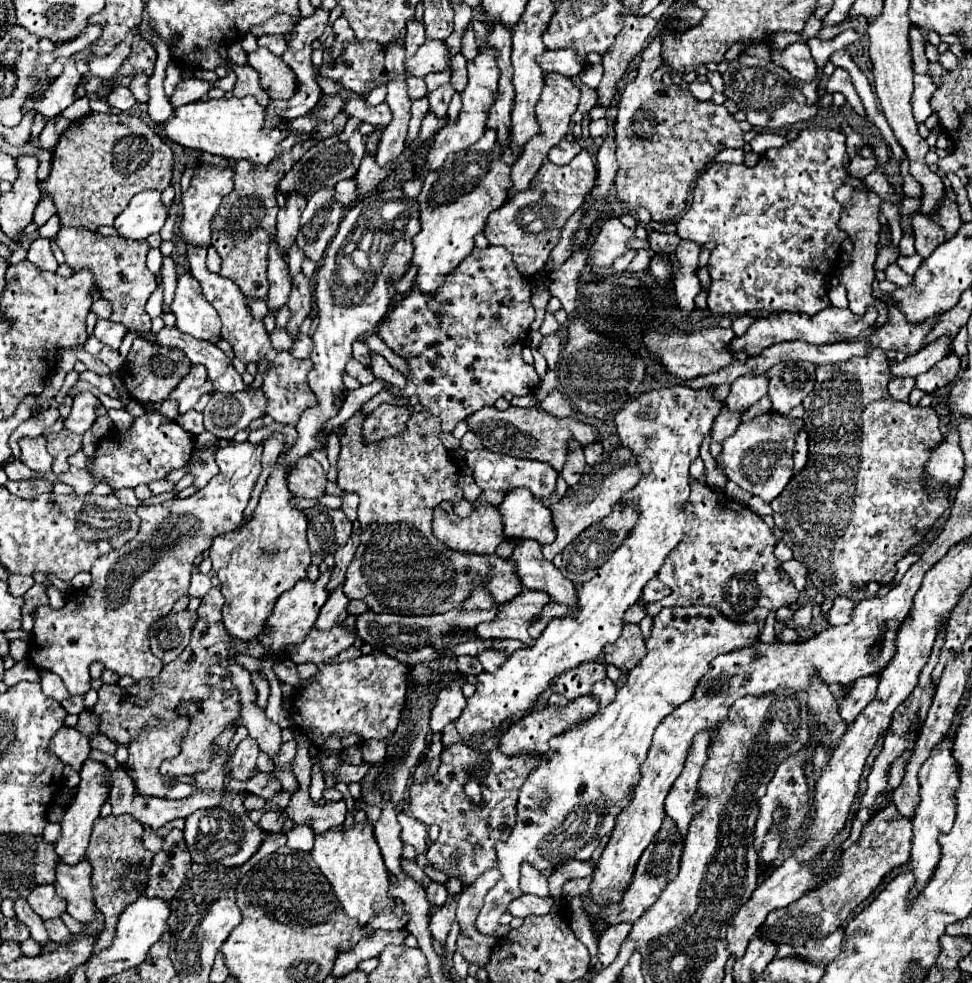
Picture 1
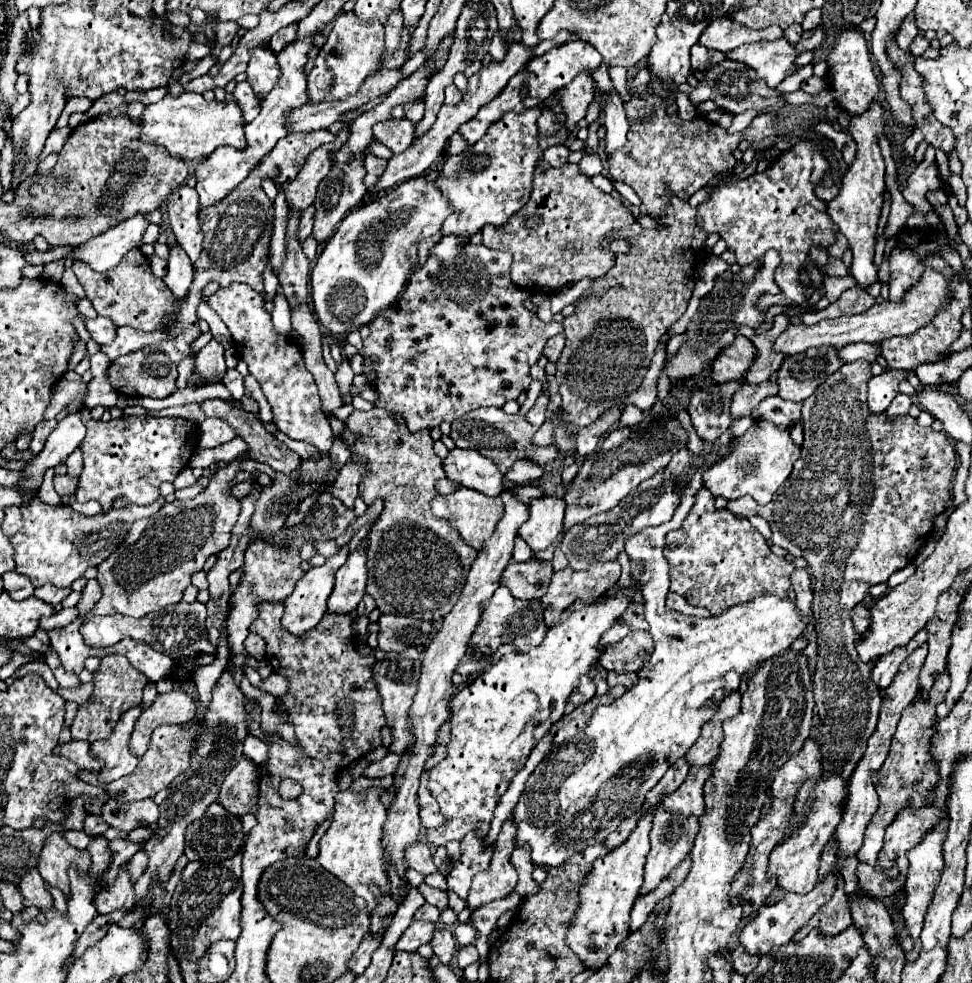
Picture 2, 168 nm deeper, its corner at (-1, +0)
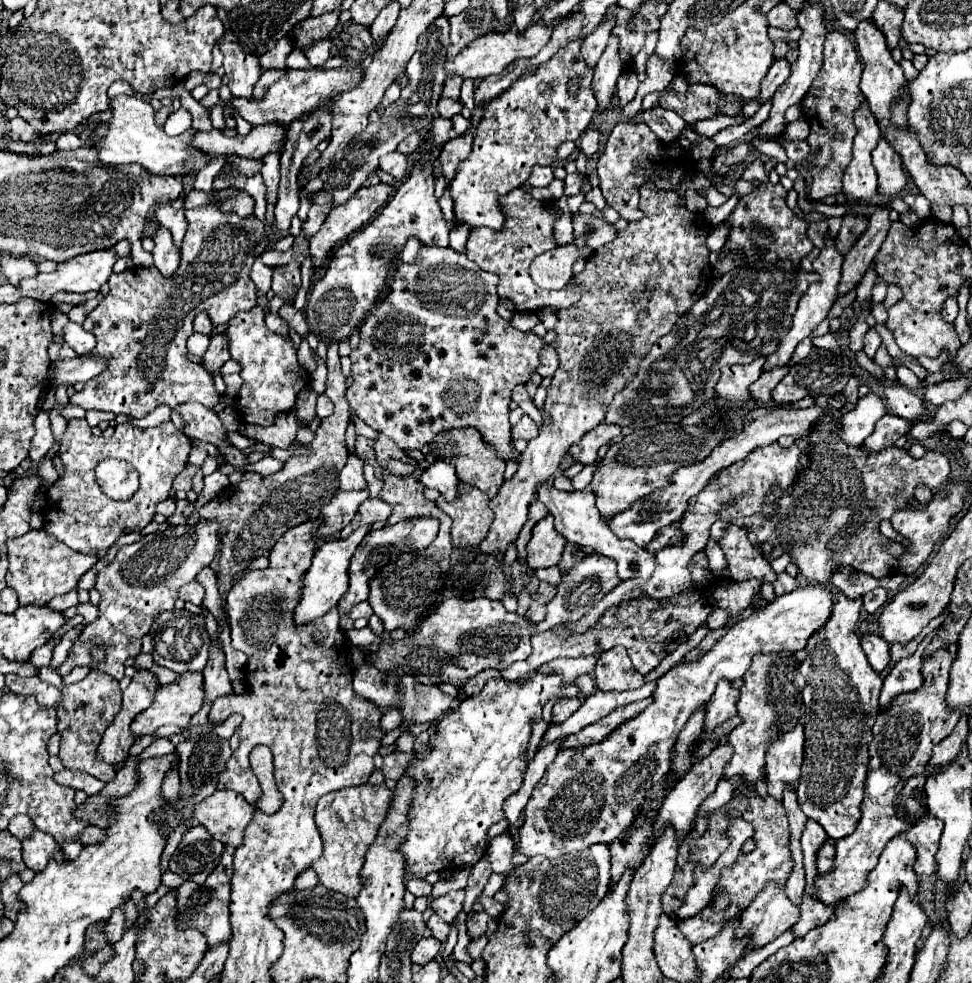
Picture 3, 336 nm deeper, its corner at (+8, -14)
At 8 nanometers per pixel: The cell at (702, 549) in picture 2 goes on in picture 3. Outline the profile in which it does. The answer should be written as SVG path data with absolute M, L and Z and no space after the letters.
M730 526L722 536L720 546L726 554L730 578L736 582L758 578L762 582L774 582L776 574L768 560L764 560L750 544L746 532L740 526Z

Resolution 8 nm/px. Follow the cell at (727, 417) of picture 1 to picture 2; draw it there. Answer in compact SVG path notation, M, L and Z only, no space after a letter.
M775 380L763 382L763 384L743 384L741 390L733 394L733 404L731 404L731 416L733 418L747 418L751 416L753 408L765 400L767 396L777 394L777 384Z

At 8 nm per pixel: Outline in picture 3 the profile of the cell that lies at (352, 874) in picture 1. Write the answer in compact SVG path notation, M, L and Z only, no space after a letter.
M364 784L364 786L352 786L338 792L330 792L318 800L314 820L324 840L324 854L318 862L314 862L312 870L318 874L322 886L350 898L358 896L362 888L360 870L366 858L366 850L374 842L378 828L386 818L390 798L392 792L384 784L382 786Z

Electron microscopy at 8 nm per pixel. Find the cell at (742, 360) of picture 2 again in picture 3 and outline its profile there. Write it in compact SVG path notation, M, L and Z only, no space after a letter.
M758 358L752 364L746 366L726 366L722 368L722 378L716 384L716 394L724 400L730 400L734 404L742 404L750 400L750 384L756 382L762 374L766 358Z

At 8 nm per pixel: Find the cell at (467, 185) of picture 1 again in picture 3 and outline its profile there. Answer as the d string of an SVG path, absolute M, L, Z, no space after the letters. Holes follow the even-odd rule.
M576 36L546 64L540 64L534 74L520 76L498 100L486 104L486 112L476 128L470 158L458 166L456 178L448 188L458 222L466 222L470 228L488 226L500 230L504 216L498 198L524 186L534 166L550 166L556 148L566 140L578 140L586 130L598 104L592 90L594 68L582 58L582 44L584 38ZM570 82L578 82L574 96L568 92Z

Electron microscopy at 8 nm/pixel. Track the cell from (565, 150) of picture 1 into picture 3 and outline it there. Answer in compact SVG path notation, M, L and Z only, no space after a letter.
M534 166L532 174L528 178L528 184L530 186L536 186L536 188L544 188L552 180L554 180L554 174L552 174L552 168L550 166Z

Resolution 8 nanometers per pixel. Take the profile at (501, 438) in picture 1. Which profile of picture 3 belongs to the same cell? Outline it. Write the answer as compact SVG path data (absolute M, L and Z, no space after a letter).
M458 428L458 430L440 432L438 436L434 436L434 440L430 444L430 454L436 460L450 462L456 468L458 480L480 488L484 494L488 494L490 500L498 494L500 484L504 482L504 468L506 468L506 464L502 464L502 460L494 454L494 450L490 450L482 442L482 436L474 428Z

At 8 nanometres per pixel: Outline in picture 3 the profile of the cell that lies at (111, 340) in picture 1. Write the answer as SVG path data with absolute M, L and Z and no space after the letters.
M68 322L62 332L64 332L64 334L62 334L64 342L66 342L78 356L88 354L88 352L94 348L94 344L96 344L96 338L94 338L90 332L86 332L86 330L84 330L80 324L76 324L76 322Z

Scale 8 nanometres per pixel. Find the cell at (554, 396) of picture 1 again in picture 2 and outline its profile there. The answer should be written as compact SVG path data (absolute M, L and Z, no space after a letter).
M541 394L535 402L535 406L527 412L527 420L533 424L533 426L541 426L545 422L545 410L547 410L547 402L549 398L545 394Z

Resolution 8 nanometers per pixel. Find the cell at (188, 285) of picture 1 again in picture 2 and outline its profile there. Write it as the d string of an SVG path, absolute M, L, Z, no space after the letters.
M171 246L169 266L163 282L175 294L175 302L183 302L183 298L187 298L187 290L193 282L193 264L181 246Z

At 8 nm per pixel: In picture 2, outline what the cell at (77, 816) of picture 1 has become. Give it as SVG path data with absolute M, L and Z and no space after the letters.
M135 706L121 714L121 720L117 722L113 734L107 740L97 740L91 744L91 754L103 762L103 768L97 772L99 784L107 788L107 782L113 782L117 778L123 778L127 774L133 774L133 770L139 764L139 758L135 758L129 752L129 736L133 732L133 724L141 714L141 706Z

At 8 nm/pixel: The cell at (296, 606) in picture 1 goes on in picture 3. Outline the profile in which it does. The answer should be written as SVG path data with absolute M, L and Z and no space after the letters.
M372 526L366 528L358 528L354 530L348 538L338 538L338 540L330 540L324 542L312 560L310 570L304 576L304 590L302 590L302 598L296 606L296 614L294 614L294 622L296 624L306 624L314 618L324 616L330 608L334 608L340 600L340 596L348 590L348 566L350 566L350 558L356 552L358 544L364 540L364 536L372 530Z

